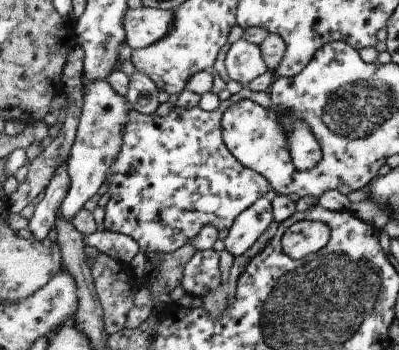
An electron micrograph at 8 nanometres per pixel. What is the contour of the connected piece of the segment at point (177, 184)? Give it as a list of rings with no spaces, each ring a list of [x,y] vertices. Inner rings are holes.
[[[243,88],[240,92],[235,95],[231,95],[225,101],[219,103],[219,107],[213,111],[204,111],[202,108],[196,107],[193,109],[185,109],[182,107],[175,106],[175,108],[165,117],[160,117],[158,114],[154,113],[153,115],[145,115],[141,112],[131,110],[131,115],[129,118],[129,123],[127,124],[125,135],[124,135],[124,144],[118,158],[114,161],[111,175],[107,178],[106,182],[108,184],[108,192],[110,192],[111,197],[108,204],[104,207],[105,217],[104,217],[104,228],[106,230],[114,231],[117,233],[126,233],[128,236],[132,236],[138,244],[141,246],[142,252],[145,254],[147,252],[155,253],[173,253],[178,249],[181,249],[184,245],[192,243],[193,240],[198,236],[198,233],[206,225],[214,225],[218,230],[222,228],[227,228],[230,230],[234,221],[245,212],[246,209],[250,208],[257,200],[260,200],[263,196],[266,196],[270,190],[273,190],[273,186],[269,179],[267,179],[263,174],[260,174],[258,171],[252,170],[250,167],[243,165],[235,156],[233,151],[229,149],[225,143],[224,130],[222,126],[222,121],[225,116],[225,112],[232,106],[234,103],[240,102],[242,99],[249,99],[252,102],[260,104],[262,108],[266,111],[272,109],[276,112],[278,116],[278,122],[282,124],[282,128],[286,132],[286,144],[288,144],[288,150],[290,150],[290,160],[292,160],[292,166],[296,166],[296,170],[300,172],[309,171],[318,166],[319,162],[322,162],[323,159],[323,150],[322,145],[319,143],[319,140],[316,138],[316,135],[313,133],[311,126],[305,120],[299,119],[292,115],[289,111],[281,108],[280,106],[273,107],[273,100],[271,99],[270,91],[256,92],[249,90],[248,88]]]

